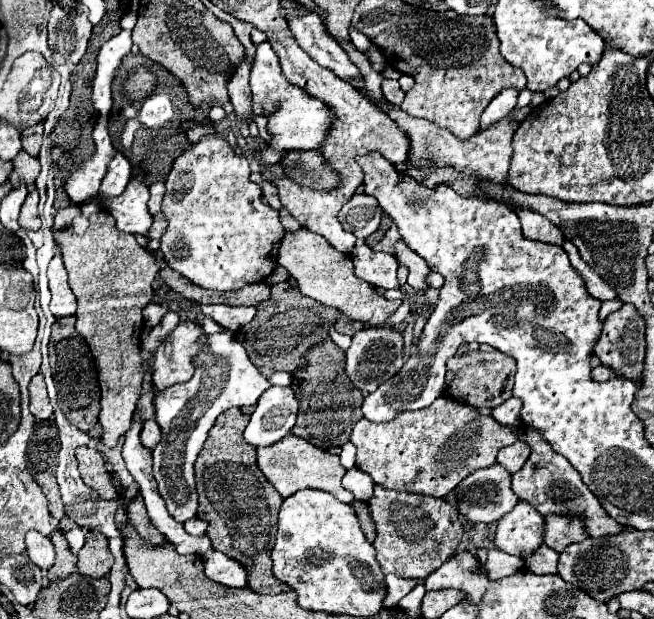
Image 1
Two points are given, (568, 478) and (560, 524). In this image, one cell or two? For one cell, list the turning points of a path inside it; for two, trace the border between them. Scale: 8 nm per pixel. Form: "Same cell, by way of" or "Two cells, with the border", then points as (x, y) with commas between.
Two cells, with the border (544, 516), (551, 514), (574, 514), (583, 517), (587, 525), (587, 530), (589, 531), (589, 537)

